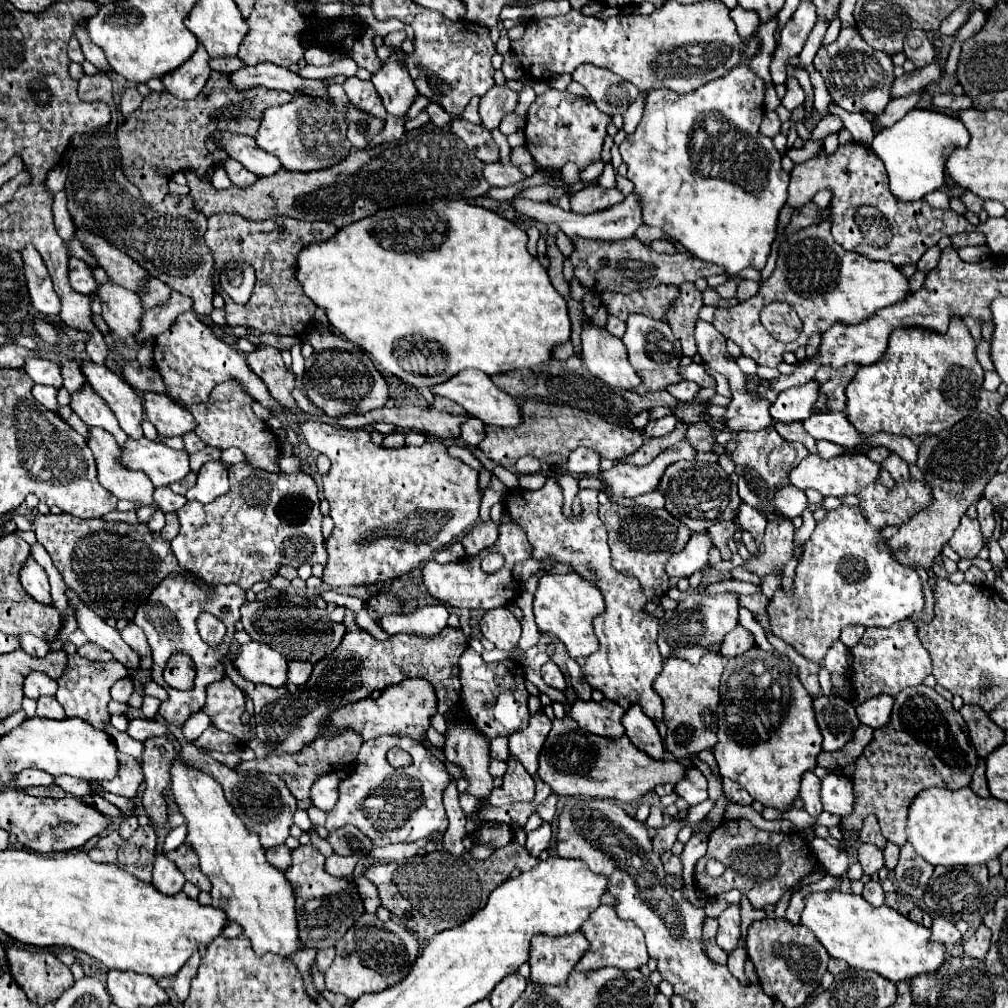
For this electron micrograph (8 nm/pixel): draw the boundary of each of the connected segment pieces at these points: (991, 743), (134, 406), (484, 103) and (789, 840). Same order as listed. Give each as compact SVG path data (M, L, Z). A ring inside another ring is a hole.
M964 705L960 709L960 715L964 717L968 725L970 739L978 751L978 757L984 759L986 755L990 755L994 749L998 749L1004 743L1004 729L992 723L984 709L976 705Z
M80 361L80 369L92 389L108 403L112 413L116 415L120 427L126 435L138 439L142 437L142 399L138 393L116 373L112 373L106 365L96 365L92 361Z
M494 85L482 99L480 99L480 117L486 129L496 129L504 115L512 113L518 103L518 95L508 87Z
M738 819L740 835L732 837L724 827L718 827L708 837L708 853L694 865L694 883L696 889L706 897L716 897L724 891L738 889L748 897L754 909L762 909L770 903L778 903L778 899L804 875L816 869L816 859L810 855L808 845L798 835L786 833L768 833L756 829L750 821ZM708 859L718 859L726 871L722 877L708 877L704 873L704 865Z

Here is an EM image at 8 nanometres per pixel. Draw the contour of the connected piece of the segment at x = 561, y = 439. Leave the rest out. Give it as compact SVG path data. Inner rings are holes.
M526 399L520 405L522 423L516 427L492 427L486 425L486 439L484 439L484 453L502 467L512 467L522 455L532 455L540 461L542 471L550 477L558 477L566 473L566 463L570 451L576 447L588 447L596 451L602 459L618 461L636 449L642 447L644 439L642 433L636 429L620 427L614 423L604 421L602 417L590 417L580 409L542 403L536 399Z

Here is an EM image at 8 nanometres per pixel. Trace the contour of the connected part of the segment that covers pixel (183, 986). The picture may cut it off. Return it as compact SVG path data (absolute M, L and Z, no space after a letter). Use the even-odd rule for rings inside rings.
M196 953L196 955L192 955L192 959L188 959L188 963L174 975L174 985L172 985L172 989L174 989L174 993L178 995L180 1001L184 1001L184 999L188 997L190 981L192 981L192 977L196 975L198 965L200 965L200 955Z

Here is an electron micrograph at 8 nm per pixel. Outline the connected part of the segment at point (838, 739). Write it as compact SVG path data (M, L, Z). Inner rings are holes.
M818 695L814 697L812 707L814 707L822 737L824 737L822 749L824 751L842 749L846 741L852 737L852 731L860 725L854 705L846 699Z

